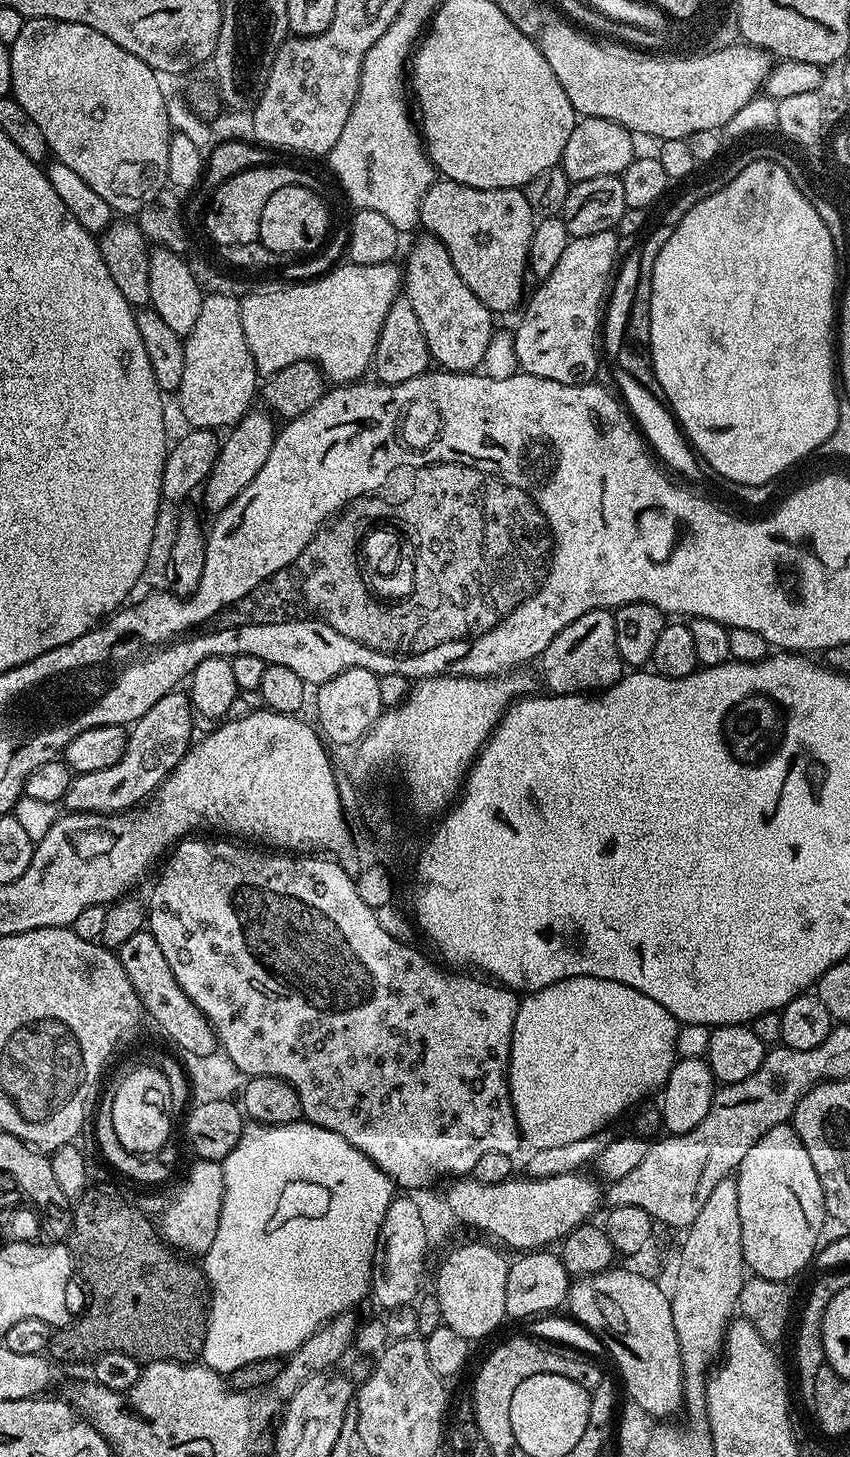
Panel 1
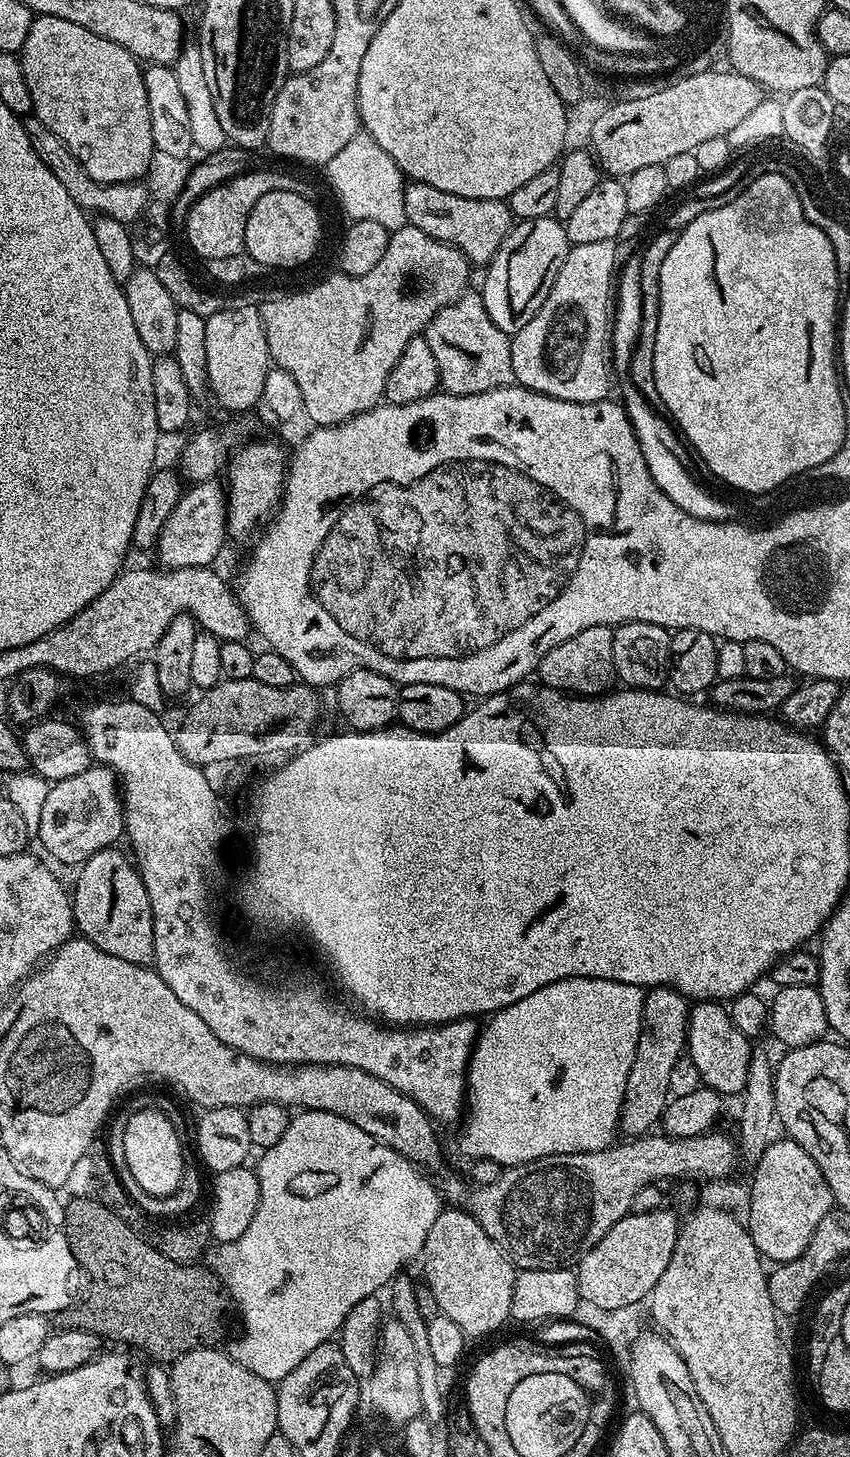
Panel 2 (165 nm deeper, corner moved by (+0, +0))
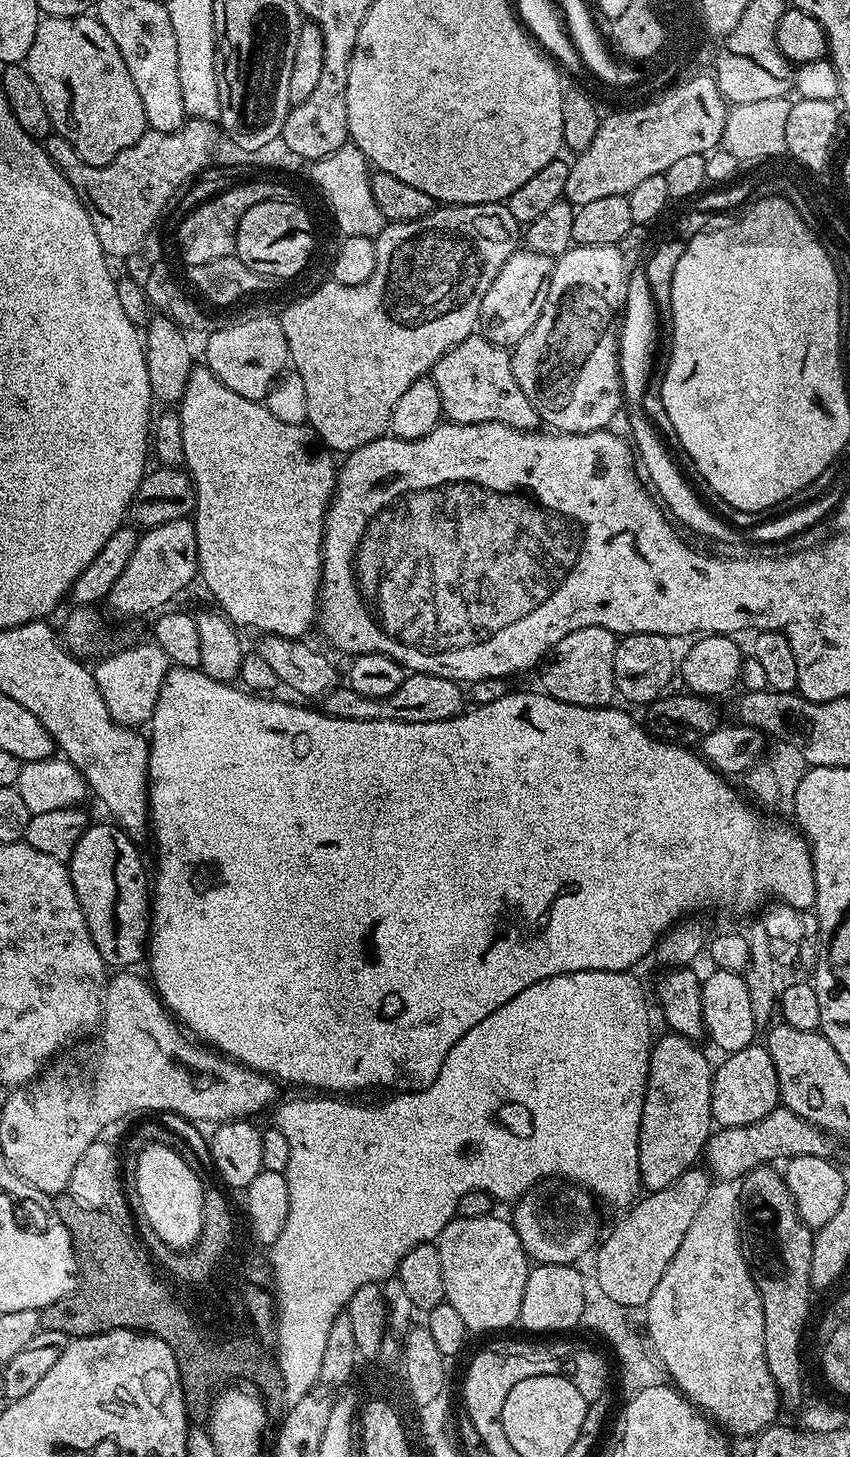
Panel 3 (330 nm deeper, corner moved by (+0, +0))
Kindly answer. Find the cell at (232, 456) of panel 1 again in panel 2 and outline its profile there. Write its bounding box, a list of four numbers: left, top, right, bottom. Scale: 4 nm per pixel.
[154,479,228,568]

